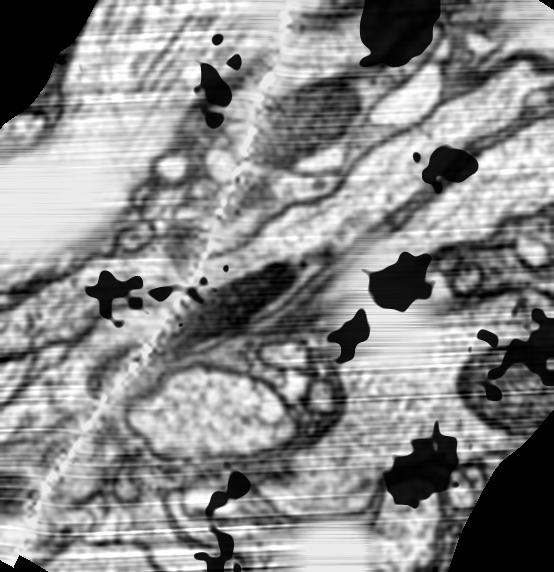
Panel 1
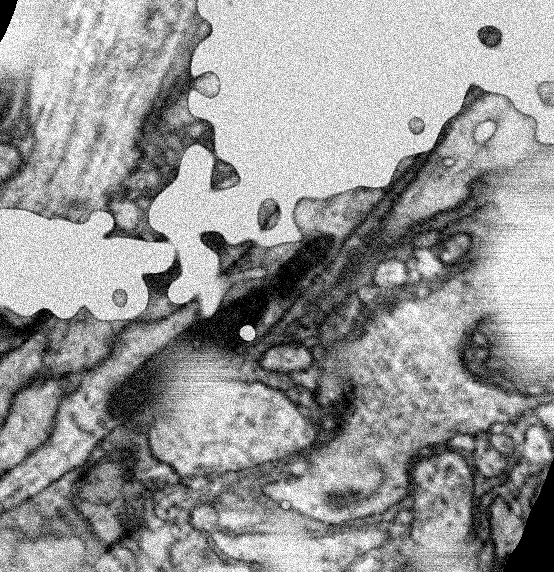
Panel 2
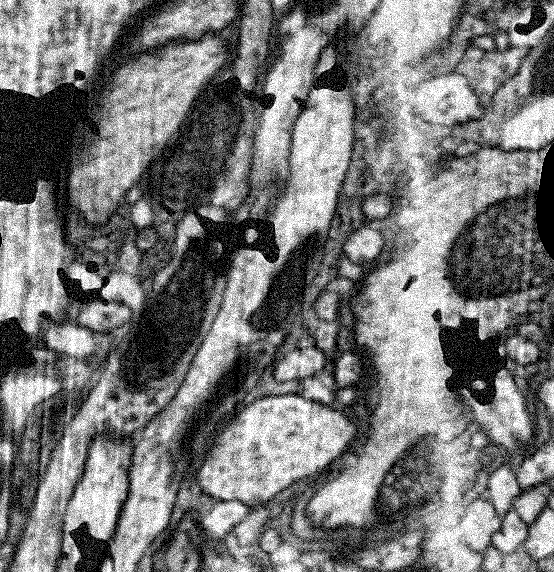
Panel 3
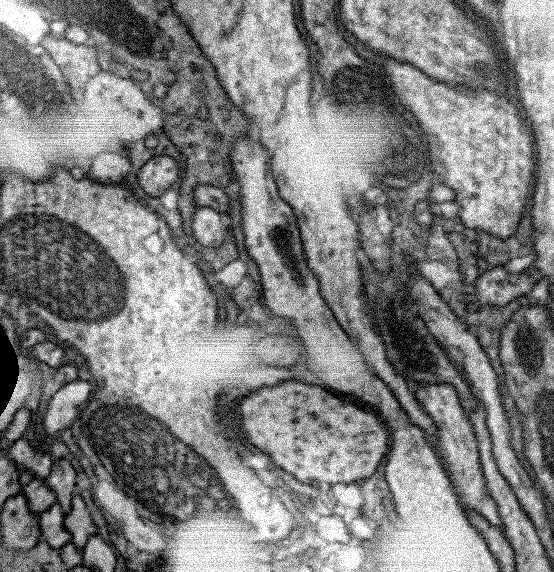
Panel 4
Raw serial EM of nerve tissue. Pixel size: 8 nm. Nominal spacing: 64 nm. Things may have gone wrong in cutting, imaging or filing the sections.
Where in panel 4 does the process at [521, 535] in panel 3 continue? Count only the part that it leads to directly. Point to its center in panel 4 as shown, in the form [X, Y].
[51, 522]

